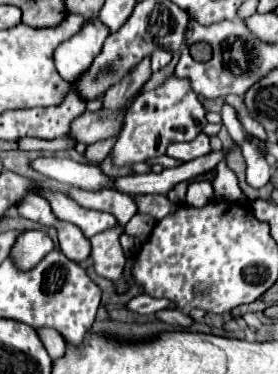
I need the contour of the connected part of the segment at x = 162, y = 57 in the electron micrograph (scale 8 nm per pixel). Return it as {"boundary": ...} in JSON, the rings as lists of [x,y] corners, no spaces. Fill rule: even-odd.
{"boundary":[[[157,48],[157,52],[153,52],[153,56],[151,56],[151,70],[153,70],[153,72],[161,70],[163,66],[169,64],[169,60],[171,60],[169,52],[165,52],[163,48]]]}

